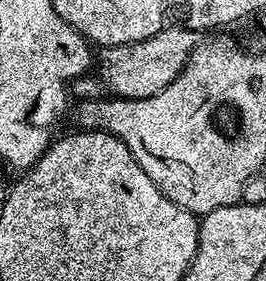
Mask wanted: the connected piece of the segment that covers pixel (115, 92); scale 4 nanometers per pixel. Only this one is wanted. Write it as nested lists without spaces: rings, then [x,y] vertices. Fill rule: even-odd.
[[[166,25],[158,33],[154,33],[154,37],[146,37],[146,41],[114,45],[101,50],[98,55],[98,78],[115,98],[154,97],[154,93],[162,93],[162,89],[166,89],[166,85],[170,85],[170,81],[174,81],[178,73],[182,73],[197,45],[197,32],[188,31],[185,27]]]

